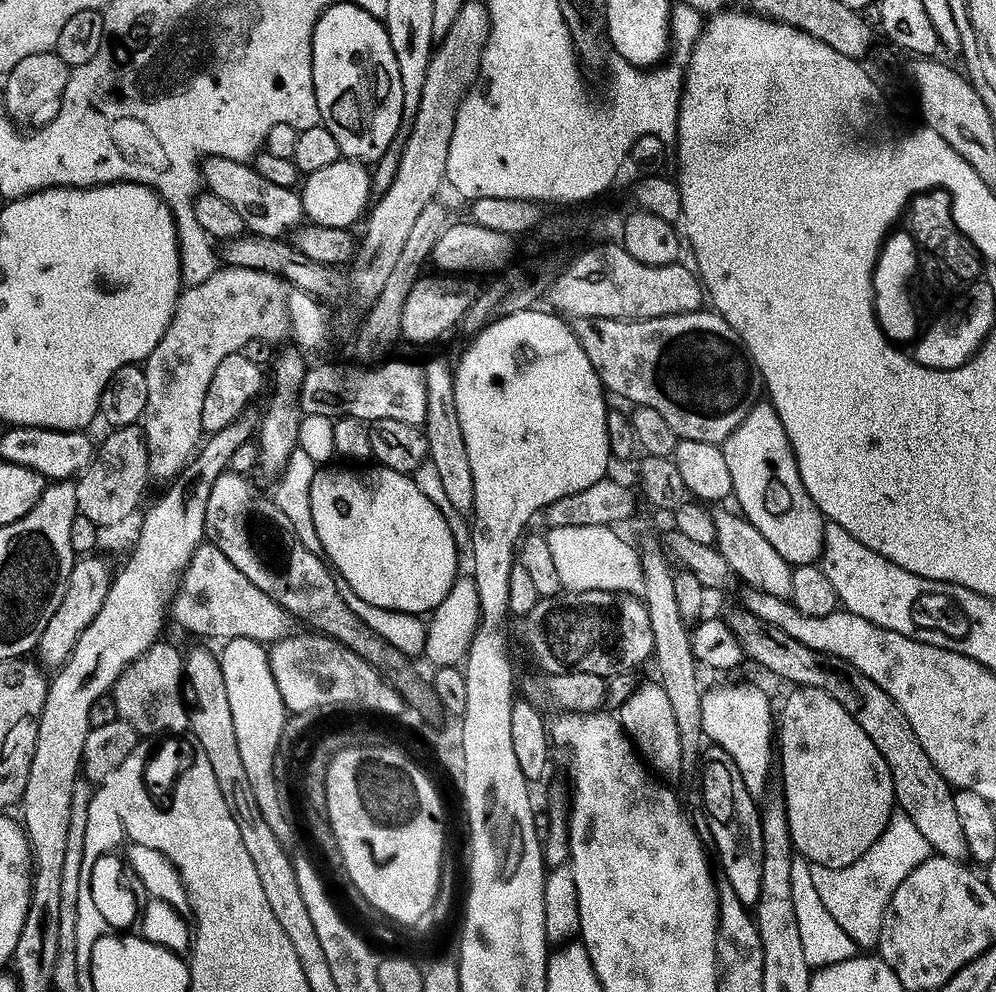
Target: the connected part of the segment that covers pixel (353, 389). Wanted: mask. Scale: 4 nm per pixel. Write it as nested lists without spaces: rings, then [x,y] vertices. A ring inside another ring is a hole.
[[[392,360],[387,362],[377,363],[375,366],[356,366],[360,368],[343,368],[340,364],[312,364],[308,369],[308,373],[304,376],[304,381],[298,393],[298,407],[303,415],[322,414],[323,416],[330,416],[333,418],[348,418],[359,420],[361,422],[373,422],[378,419],[389,419],[391,421],[404,422],[412,425],[423,425],[426,418],[426,378],[424,377],[424,369],[418,363],[411,364],[408,360]]]

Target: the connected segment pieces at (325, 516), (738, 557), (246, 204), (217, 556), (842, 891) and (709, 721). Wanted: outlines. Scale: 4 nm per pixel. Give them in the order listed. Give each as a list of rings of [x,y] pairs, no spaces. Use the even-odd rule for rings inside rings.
[[[373,466],[365,472],[332,467],[321,467],[314,474],[314,482],[310,482],[312,531],[318,544],[320,540],[324,547],[327,563],[335,569],[346,588],[348,583],[347,591],[362,598],[362,602],[370,602],[370,606],[395,612],[425,614],[431,608],[439,609],[457,583],[456,540],[447,518],[440,513],[441,505],[430,502],[409,473],[381,466]]]
[[[714,510],[713,518],[715,522],[716,541],[715,547],[724,556],[727,564],[733,570],[733,573],[747,587],[760,589],[774,598],[788,600],[792,594],[792,569],[781,555],[774,550],[770,542],[757,528],[745,520],[737,513],[730,513],[726,510]],[[735,514],[735,515],[734,515]]]
[[[221,156],[207,157],[202,164],[202,184],[242,218],[245,229],[253,236],[284,238],[299,228],[305,219],[301,193],[262,178],[251,163]]]
[[[201,542],[194,550],[190,562],[180,576],[180,585],[170,605],[170,616],[188,632],[196,636],[209,636],[223,642],[234,638],[250,638],[259,644],[271,646],[276,641],[293,635],[294,618],[285,608],[278,606],[270,594],[262,594],[216,544]]]
[[[896,810],[884,827],[884,833],[853,864],[847,864],[845,868],[812,864],[810,878],[814,878],[818,898],[822,898],[822,906],[830,910],[834,922],[838,922],[838,926],[842,926],[842,930],[846,930],[861,949],[872,950],[879,945],[882,918],[894,890],[906,874],[910,874],[910,870],[917,868],[929,855],[930,849],[926,838],[922,838],[922,830],[914,826],[905,812]]]
[[[732,684],[729,688],[712,688],[709,692],[708,690],[705,691],[700,697],[700,702],[703,735],[707,737],[708,740],[709,738],[712,739],[713,742],[716,743],[726,755],[728,755],[727,759],[736,765],[736,769],[742,774],[742,782],[744,783],[745,790],[753,794],[759,794],[759,792],[762,791],[768,784],[768,771],[770,771],[771,768],[774,768],[774,708],[772,712],[772,704],[768,701],[767,694],[760,688],[751,688],[748,684]]]

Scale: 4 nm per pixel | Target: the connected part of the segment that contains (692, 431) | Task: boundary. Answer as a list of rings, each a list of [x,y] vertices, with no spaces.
[[[688,312],[684,320],[680,320],[680,328],[672,328],[668,317],[650,318],[649,320],[615,320],[614,318],[575,318],[571,321],[574,338],[578,338],[578,346],[586,350],[586,358],[590,358],[590,366],[598,374],[600,383],[609,393],[629,400],[629,405],[658,410],[662,418],[674,430],[678,438],[694,442],[710,442],[720,444],[730,435],[728,428],[720,428],[720,432],[700,432],[700,420],[696,416],[684,416],[684,412],[676,412],[660,392],[656,392],[656,384],[652,384],[652,364],[656,364],[656,356],[660,356],[660,348],[664,348],[664,340],[668,340],[668,332],[676,336],[676,332],[692,332],[692,328],[700,328],[696,320],[688,320]]]

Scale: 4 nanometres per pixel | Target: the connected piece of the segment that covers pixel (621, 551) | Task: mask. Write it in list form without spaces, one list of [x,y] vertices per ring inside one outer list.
[[[606,525],[562,526],[551,529],[546,539],[552,561],[562,586],[570,592],[604,590],[613,594],[644,591],[640,554],[616,533],[617,529]]]

